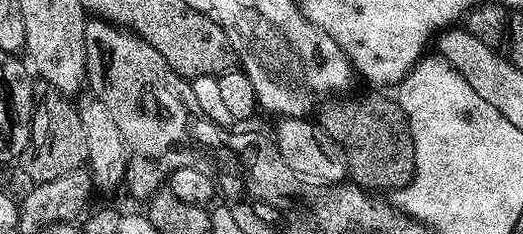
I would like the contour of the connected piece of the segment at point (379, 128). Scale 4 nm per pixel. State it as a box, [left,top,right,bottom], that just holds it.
[318,95,416,188]

